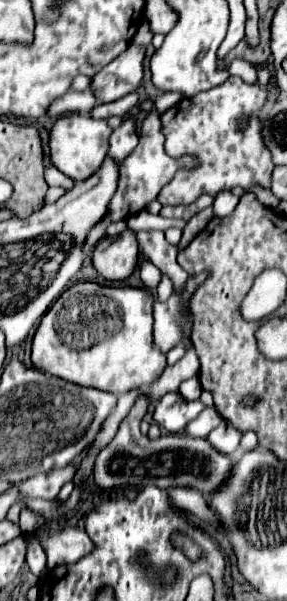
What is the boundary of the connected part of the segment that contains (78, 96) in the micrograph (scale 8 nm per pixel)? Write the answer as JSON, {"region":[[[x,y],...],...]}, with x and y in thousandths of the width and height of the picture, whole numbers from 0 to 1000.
{"region":[[[240,150],[164,180],[164,193],[199,196],[199,193],[220,193],[220,190],[240,190],[240,186],[310,190],[324,176],[331,176],[331,163],[324,163],[317,150],[296,150],[296,153]]]}

